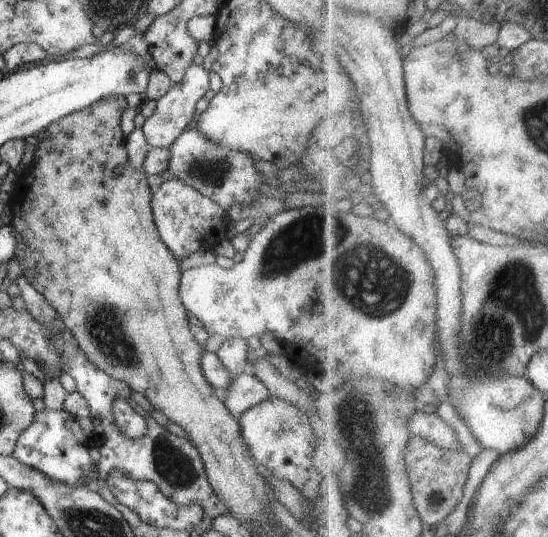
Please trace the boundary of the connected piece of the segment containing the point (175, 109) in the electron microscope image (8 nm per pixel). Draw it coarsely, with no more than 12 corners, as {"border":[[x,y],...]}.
{"border":[[192,63],[145,118],[151,148],[169,147],[197,119],[209,71]]}

